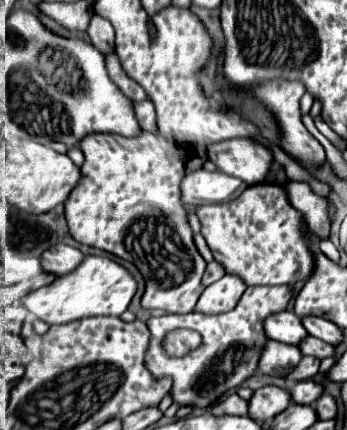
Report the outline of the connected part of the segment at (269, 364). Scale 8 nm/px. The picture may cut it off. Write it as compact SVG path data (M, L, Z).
M267 342L263 358L259 360L259 372L269 376L285 376L303 358L299 346L283 346L283 342Z

